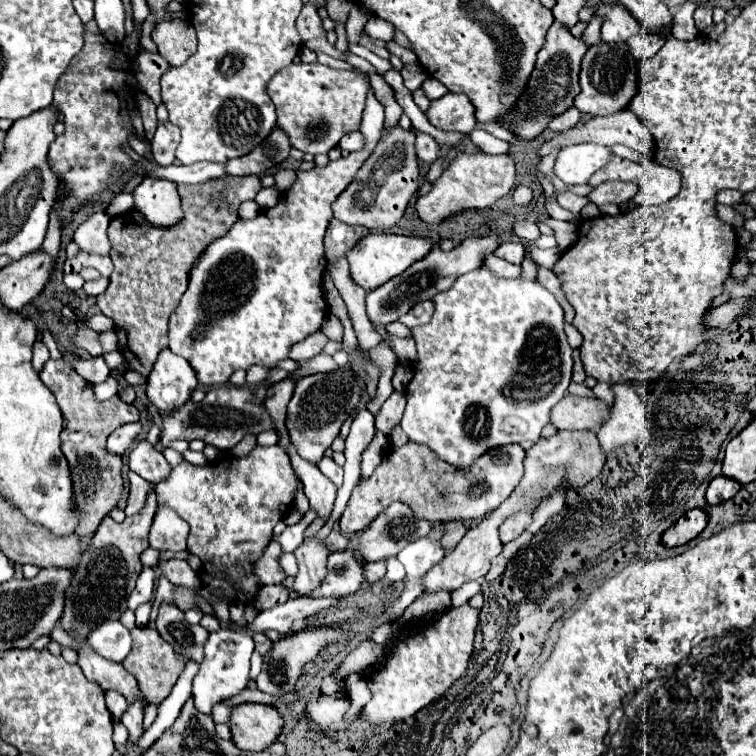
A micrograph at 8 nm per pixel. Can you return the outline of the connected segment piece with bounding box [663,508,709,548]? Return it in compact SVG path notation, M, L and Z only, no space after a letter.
M697 508L687 512L685 516L681 516L681 520L677 520L677 524L673 524L665 534L663 534L663 544L673 548L673 546L681 546L691 542L695 536L699 536L703 532L703 528L707 526L707 512Z

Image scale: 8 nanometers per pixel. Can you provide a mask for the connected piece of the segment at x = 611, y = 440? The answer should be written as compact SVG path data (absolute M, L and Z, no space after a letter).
M615 384L613 392L615 404L611 408L611 418L597 430L597 438L605 452L647 438L651 432L647 408L633 390L633 384Z

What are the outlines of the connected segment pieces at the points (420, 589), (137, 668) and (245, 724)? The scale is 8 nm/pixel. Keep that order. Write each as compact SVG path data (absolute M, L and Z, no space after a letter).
M443 522L435 524L431 534L411 542L401 554L397 554L399 562L405 564L405 570L407 570L405 590L399 598L403 608L407 608L413 600L417 600L425 592L425 586L421 584L421 576L425 576L429 568L433 568L443 560L445 550L441 546L441 536L443 536Z
M133 628L131 636L133 636L133 648L129 656L123 660L123 666L137 678L139 688L145 694L145 700L151 704L161 704L175 686L187 660L185 656L177 656L177 652L173 652L173 646L165 644L165 640L161 640L161 636L153 628Z
M241 704L233 708L229 728L237 748L247 752L261 752L279 738L283 718L275 706Z

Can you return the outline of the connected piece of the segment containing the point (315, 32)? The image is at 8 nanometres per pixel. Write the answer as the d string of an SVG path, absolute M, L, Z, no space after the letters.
M305 4L303 6L303 10L301 10L299 18L297 18L297 30L299 30L299 36L301 36L305 48L311 48L313 52L325 52L325 54L341 60L343 52L335 50L327 42L327 32L323 30L321 18L319 18L317 8L313 4Z

